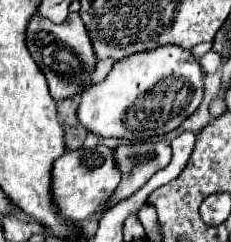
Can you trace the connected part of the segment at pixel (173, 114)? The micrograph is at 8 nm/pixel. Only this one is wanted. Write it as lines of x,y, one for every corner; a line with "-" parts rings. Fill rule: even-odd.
163,45
151,51
133,53
117,61
105,81
83,91
77,109
85,129
99,137
153,139
177,129
203,101
203,69
199,59
177,45

